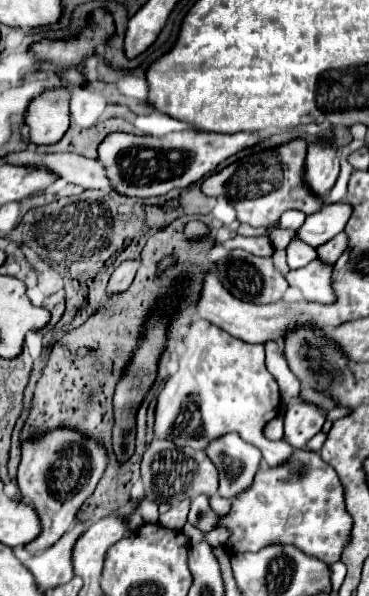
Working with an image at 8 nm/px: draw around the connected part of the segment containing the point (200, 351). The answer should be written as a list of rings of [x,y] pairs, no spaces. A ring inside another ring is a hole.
[[[208,320],[192,322],[186,338],[186,352],[180,356],[180,370],[162,386],[154,410],[156,438],[172,440],[176,446],[204,450],[212,438],[238,432],[246,442],[258,446],[270,466],[292,458],[294,448],[284,440],[266,440],[262,428],[278,416],[280,390],[264,364],[264,346],[248,344],[230,336]]]

